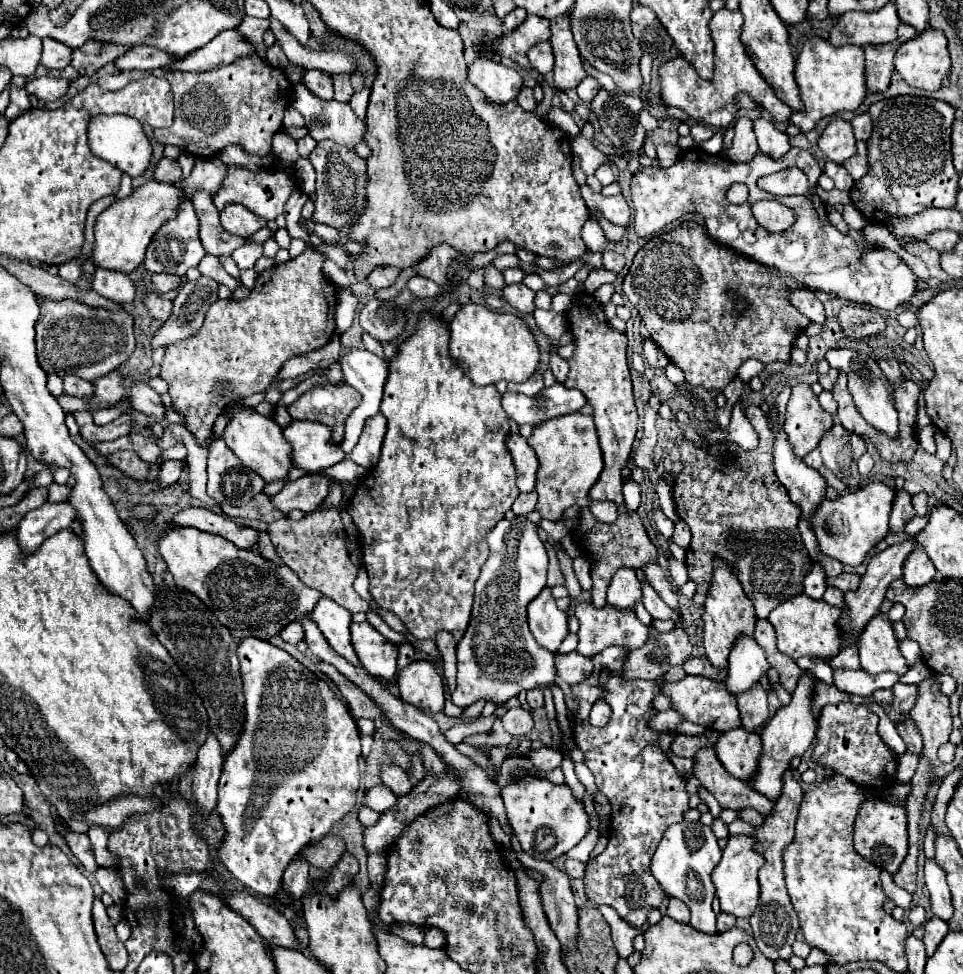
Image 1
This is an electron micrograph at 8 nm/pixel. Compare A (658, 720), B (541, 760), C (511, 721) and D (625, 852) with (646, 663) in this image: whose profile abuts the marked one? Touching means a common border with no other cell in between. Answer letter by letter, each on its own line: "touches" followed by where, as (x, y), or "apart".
A: apart
B: apart
C: apart
D: touches (630, 680)

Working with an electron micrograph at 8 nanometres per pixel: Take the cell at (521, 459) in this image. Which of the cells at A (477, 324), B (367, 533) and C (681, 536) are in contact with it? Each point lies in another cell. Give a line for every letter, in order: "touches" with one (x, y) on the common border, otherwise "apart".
A: apart
B: touches (513, 462)
C: apart

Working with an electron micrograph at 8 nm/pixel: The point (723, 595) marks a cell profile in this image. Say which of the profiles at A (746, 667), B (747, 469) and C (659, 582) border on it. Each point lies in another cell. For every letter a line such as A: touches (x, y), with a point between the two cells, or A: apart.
A: touches (732, 645)
B: touches (738, 580)
C: apart

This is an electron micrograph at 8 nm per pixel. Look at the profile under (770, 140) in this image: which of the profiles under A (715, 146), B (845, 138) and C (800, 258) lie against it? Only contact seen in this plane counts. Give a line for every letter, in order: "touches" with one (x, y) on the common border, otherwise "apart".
A: apart
B: apart
C: touches (774, 157)

